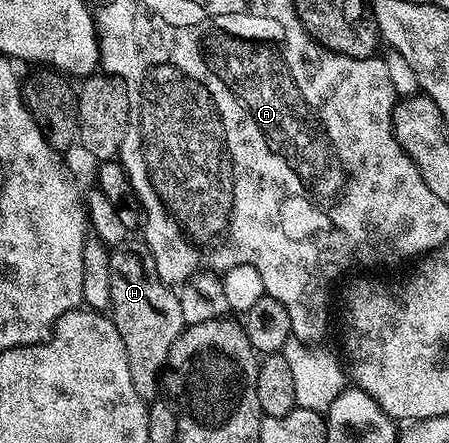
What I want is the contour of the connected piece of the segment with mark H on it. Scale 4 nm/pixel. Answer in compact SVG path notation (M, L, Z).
M118 247L110 254L112 267L112 297L109 316L114 318L116 331L124 339L128 355L128 371L132 371L132 387L147 403L160 393L160 378L166 368L168 351L182 334L184 322L180 315L178 293L165 285L154 272L145 252Z

